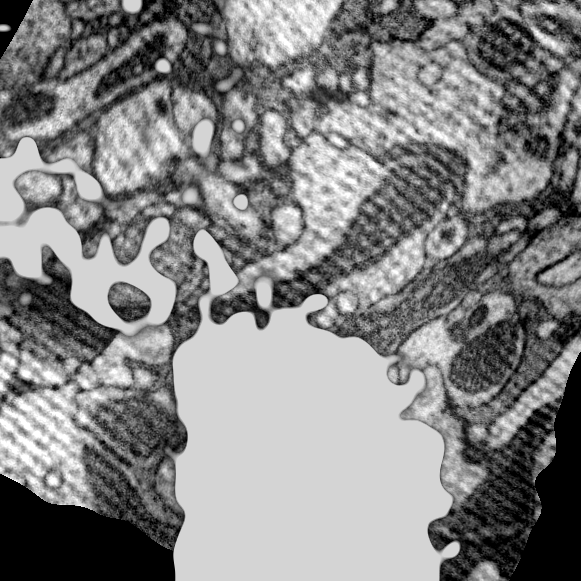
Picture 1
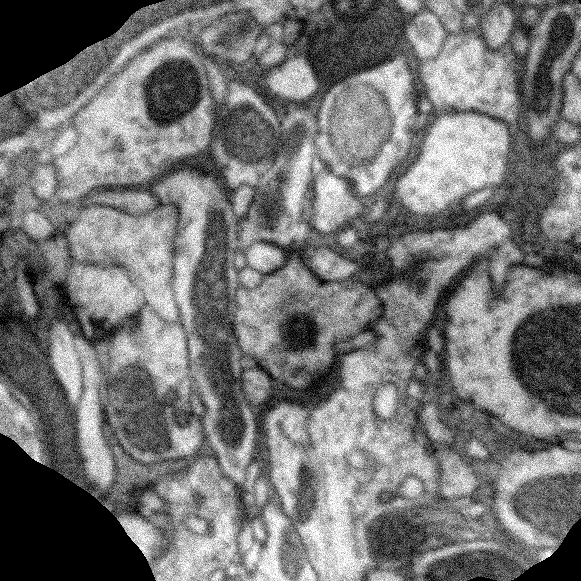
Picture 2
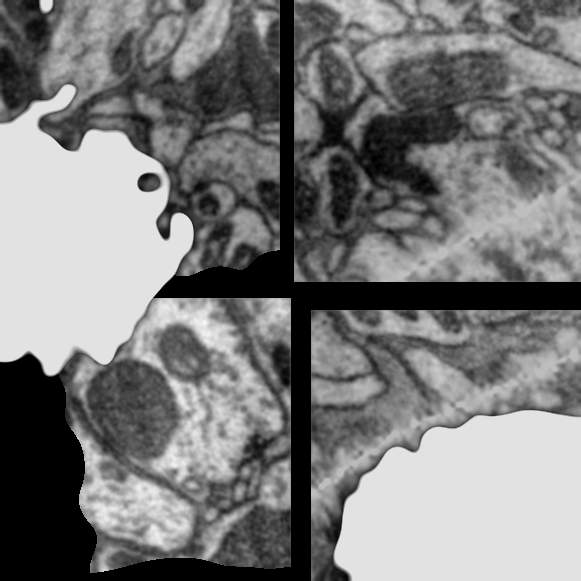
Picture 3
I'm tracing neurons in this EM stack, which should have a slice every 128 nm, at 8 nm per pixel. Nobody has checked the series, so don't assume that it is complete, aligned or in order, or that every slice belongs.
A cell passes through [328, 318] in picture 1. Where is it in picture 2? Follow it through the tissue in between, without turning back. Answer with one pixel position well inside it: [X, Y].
[265, 257]

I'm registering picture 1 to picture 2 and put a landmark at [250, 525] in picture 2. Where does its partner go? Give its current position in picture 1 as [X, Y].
[574, 206]

